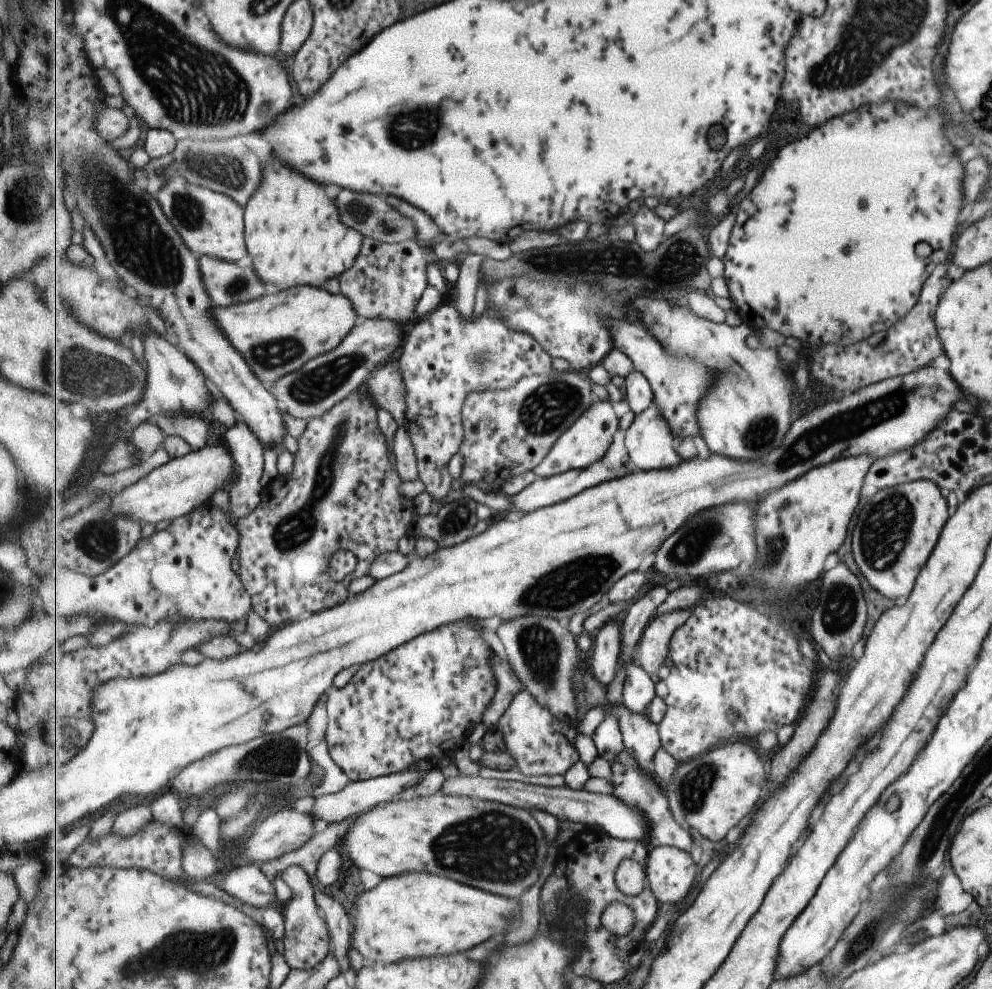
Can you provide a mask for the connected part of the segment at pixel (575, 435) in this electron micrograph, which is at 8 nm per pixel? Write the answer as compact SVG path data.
M597 400L580 420L577 420L569 428L568 432L565 432L561 436L560 440L557 440L555 446L549 455L537 466L533 468L533 472L538 478L550 478L557 474L563 474L569 470L579 470L579 468L589 468L593 466L607 455L611 444L613 444L613 436L617 434L617 430L620 429L620 419L615 412L615 408L611 406L610 400Z

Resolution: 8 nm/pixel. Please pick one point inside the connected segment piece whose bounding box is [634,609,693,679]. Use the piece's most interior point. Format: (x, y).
(653, 651)

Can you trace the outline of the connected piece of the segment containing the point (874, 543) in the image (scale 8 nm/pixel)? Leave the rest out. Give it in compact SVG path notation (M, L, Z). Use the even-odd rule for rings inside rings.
M925 479L875 492L863 504L851 532L853 560L871 588L891 600L907 598L949 515L938 486Z

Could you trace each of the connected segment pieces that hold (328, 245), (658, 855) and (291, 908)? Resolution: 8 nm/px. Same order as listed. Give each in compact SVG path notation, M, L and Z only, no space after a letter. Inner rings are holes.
M271 156L265 160L265 178L261 188L253 194L244 215L245 238L252 265L267 286L267 295L301 286L323 288L329 278L340 278L352 269L364 246L364 234L344 223L335 200L327 194L325 186L293 170L289 164Z
M669 845L650 848L645 870L646 877L648 878L647 886L656 894L660 904L667 903L672 905L675 904L675 902L679 902L679 900L683 900L683 898L689 894L695 878L699 878L697 876L697 864L695 864L695 860L691 858L691 854L685 849Z
M298 865L286 867L281 878L291 888L291 900L284 906L286 915L286 931L284 932L284 957L292 969L312 969L319 966L329 951L329 927L322 919L311 885L309 874Z

